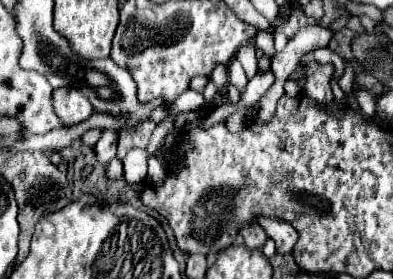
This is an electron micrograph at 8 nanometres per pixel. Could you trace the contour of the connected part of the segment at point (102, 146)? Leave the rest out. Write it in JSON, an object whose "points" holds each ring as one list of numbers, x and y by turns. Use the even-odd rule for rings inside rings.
{"points":[[103,130,99,142,95,144,95,154,97,154,99,162,101,162,103,166,107,166,109,160,115,156,115,152,117,152,117,132,113,132,113,130]]}

